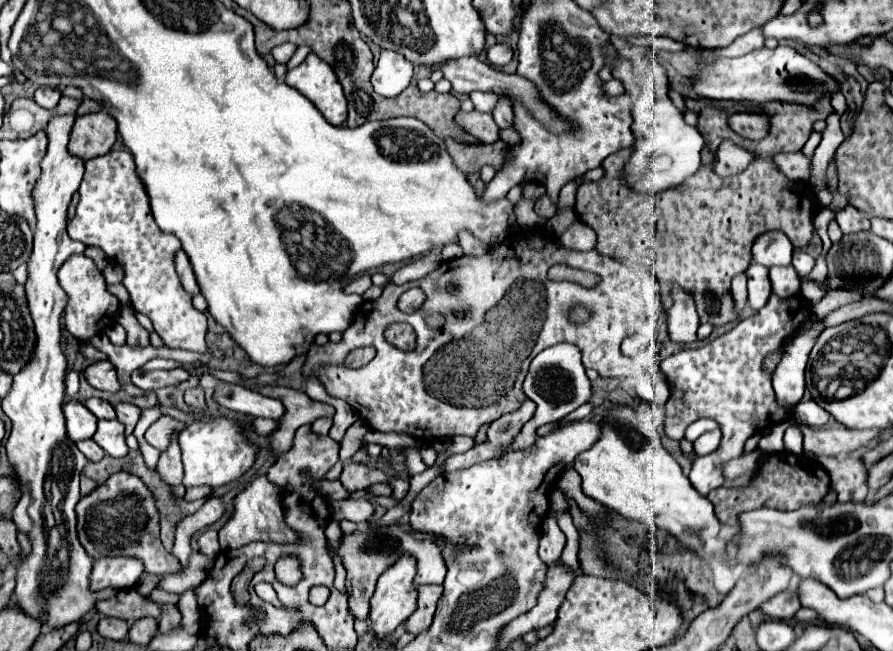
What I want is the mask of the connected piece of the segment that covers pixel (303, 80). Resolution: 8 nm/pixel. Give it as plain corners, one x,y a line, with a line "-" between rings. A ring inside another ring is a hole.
308,54
300,66
288,70
286,84
304,94
332,126
346,122
348,112
342,86
332,68
316,54

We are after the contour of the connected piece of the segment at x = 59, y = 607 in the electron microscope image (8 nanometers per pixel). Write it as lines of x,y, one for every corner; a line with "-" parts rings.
76,114
52,116
48,134
48,152
42,160
42,174
34,188
36,200
36,232
34,250
28,260
26,296
36,330
36,352
24,372
14,376
12,390
2,400
4,414
12,420
12,432
6,442
6,454
12,476
20,488
20,500
12,510
12,520
32,544
32,552
16,566
16,586
10,604
40,620
48,630
64,628
78,622
98,600
112,598
117,590
107,588
99,592
90,590
92,558
76,540
76,504
80,500
80,472
86,458
72,440
66,438
62,400
64,400
64,374
66,358
60,350
60,314
68,302
66,292
60,288
56,272
72,256
82,254
86,244
70,240
66,232
66,210
72,194
78,190
84,176
84,162
68,152
70,132

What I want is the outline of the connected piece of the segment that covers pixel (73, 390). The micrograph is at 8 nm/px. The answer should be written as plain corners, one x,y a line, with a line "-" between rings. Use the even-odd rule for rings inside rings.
70,371
65,378
66,396
74,396
79,391
80,374
77,371

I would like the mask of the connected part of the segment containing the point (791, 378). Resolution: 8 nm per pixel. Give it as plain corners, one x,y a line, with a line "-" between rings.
814,324
804,336
798,336
796,344
788,348
788,356
784,356
784,360
780,362
780,368
776,368
776,372
772,374
774,392
780,406
794,406
800,402
804,394
804,366
818,336
818,324

